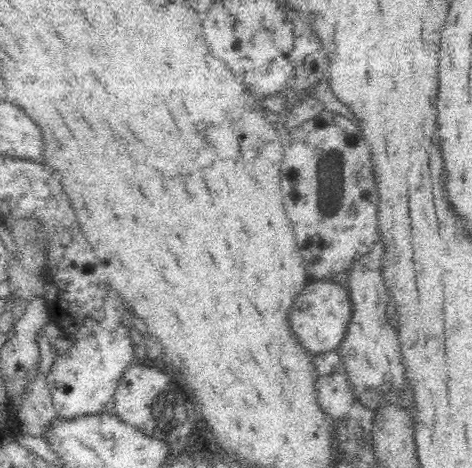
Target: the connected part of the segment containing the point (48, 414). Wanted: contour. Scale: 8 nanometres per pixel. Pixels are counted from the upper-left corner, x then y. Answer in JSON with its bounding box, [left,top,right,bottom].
[17,369,59,438]

